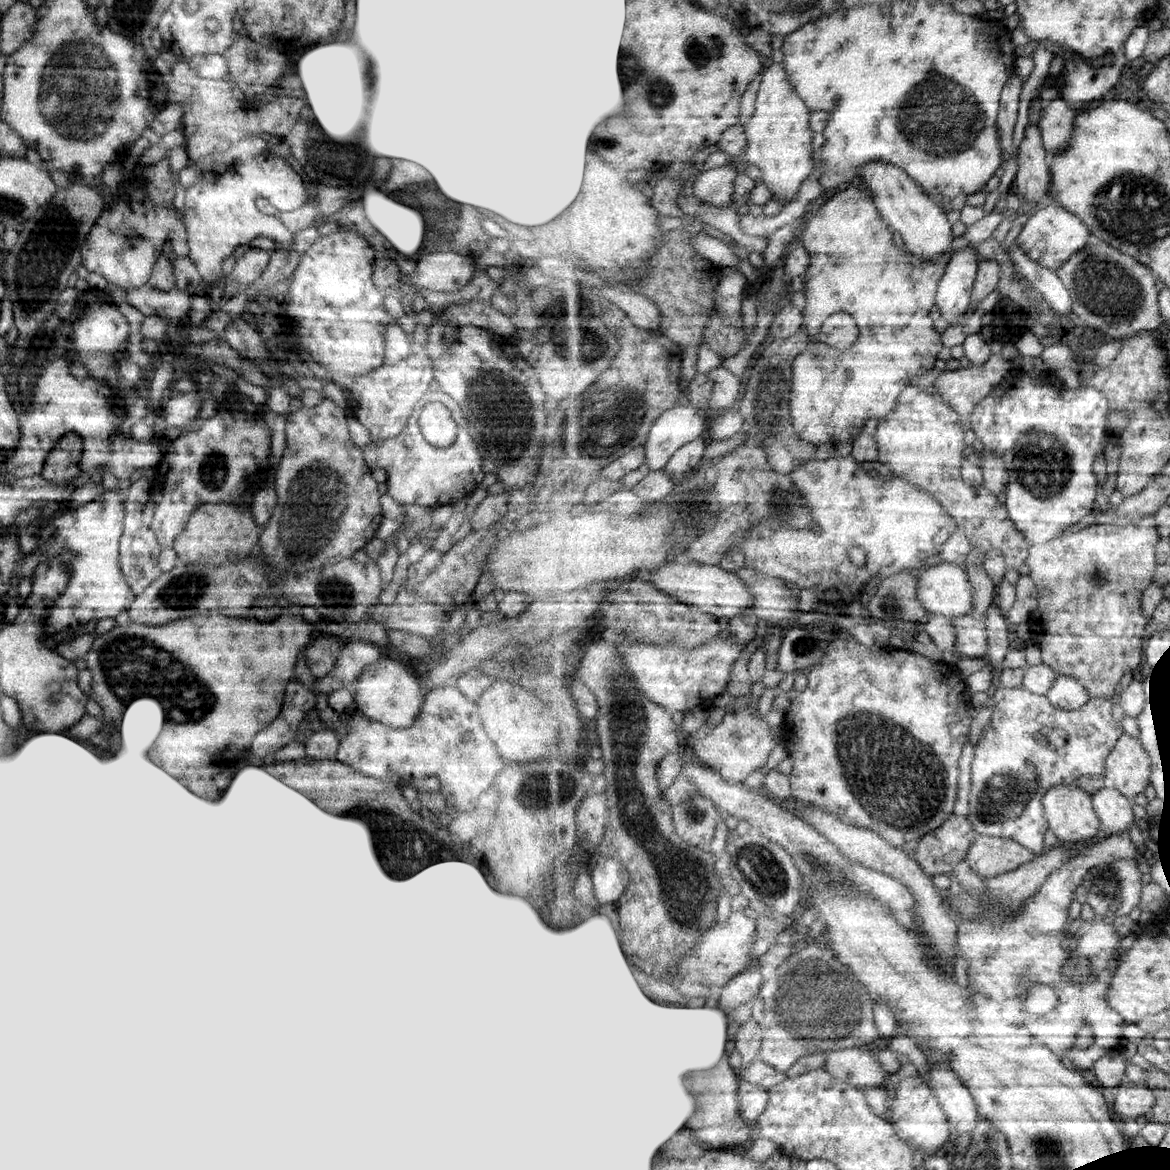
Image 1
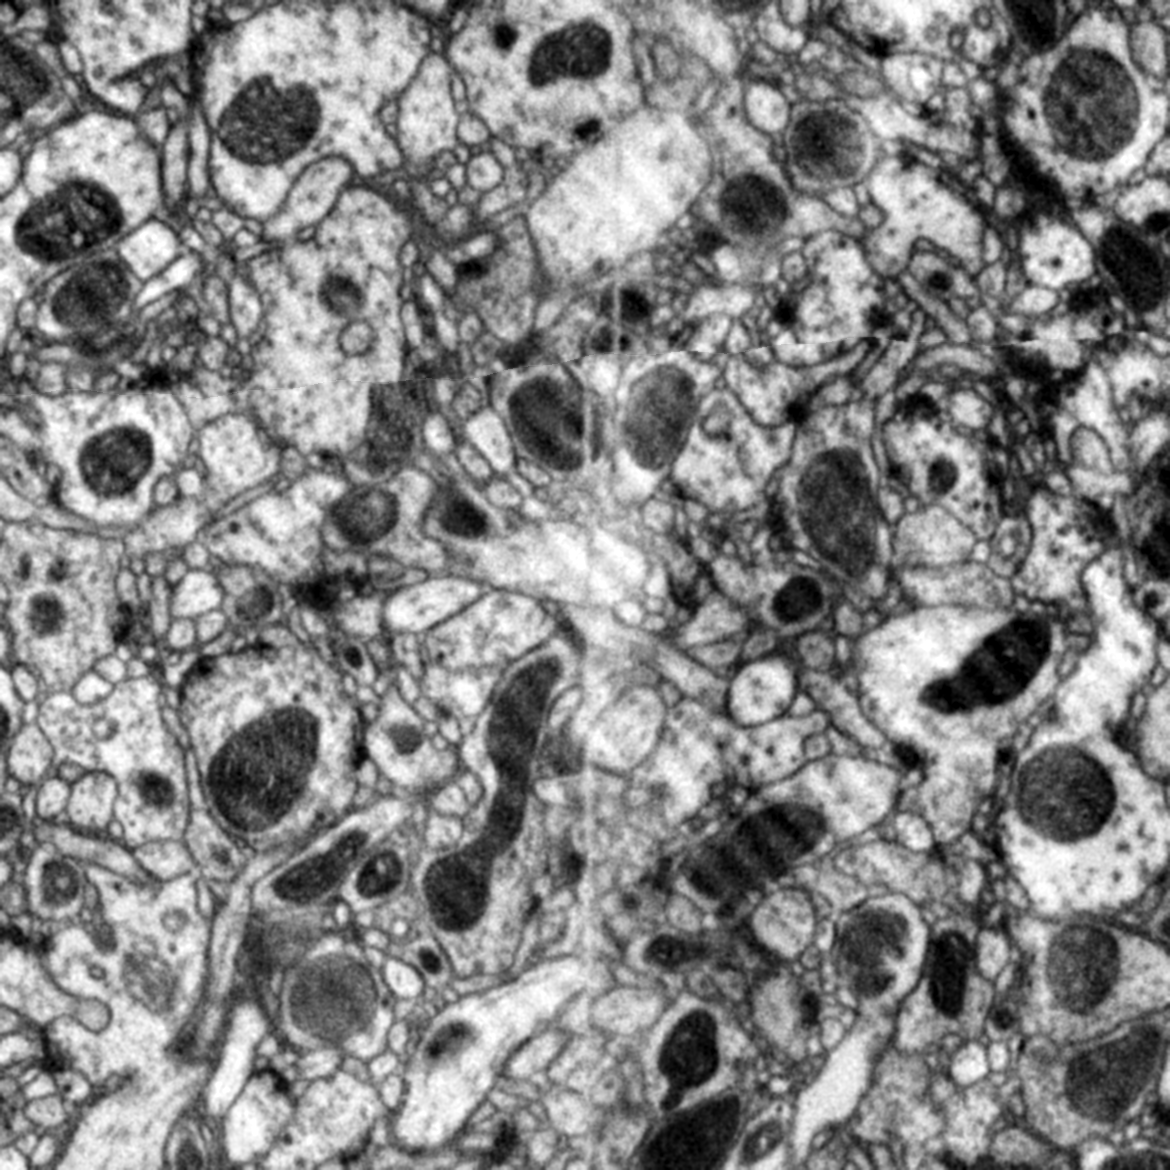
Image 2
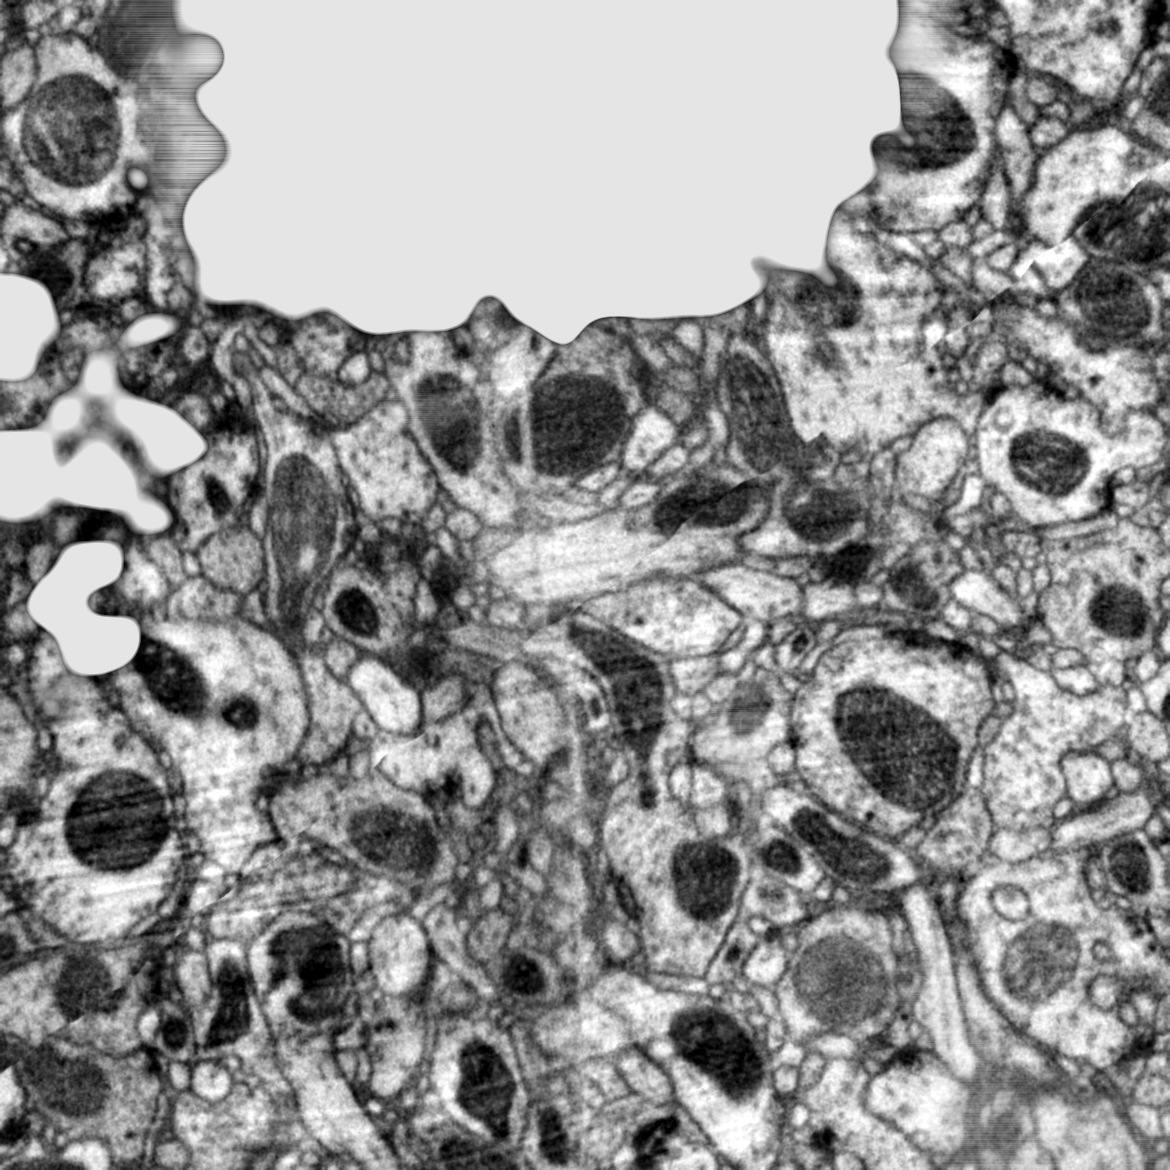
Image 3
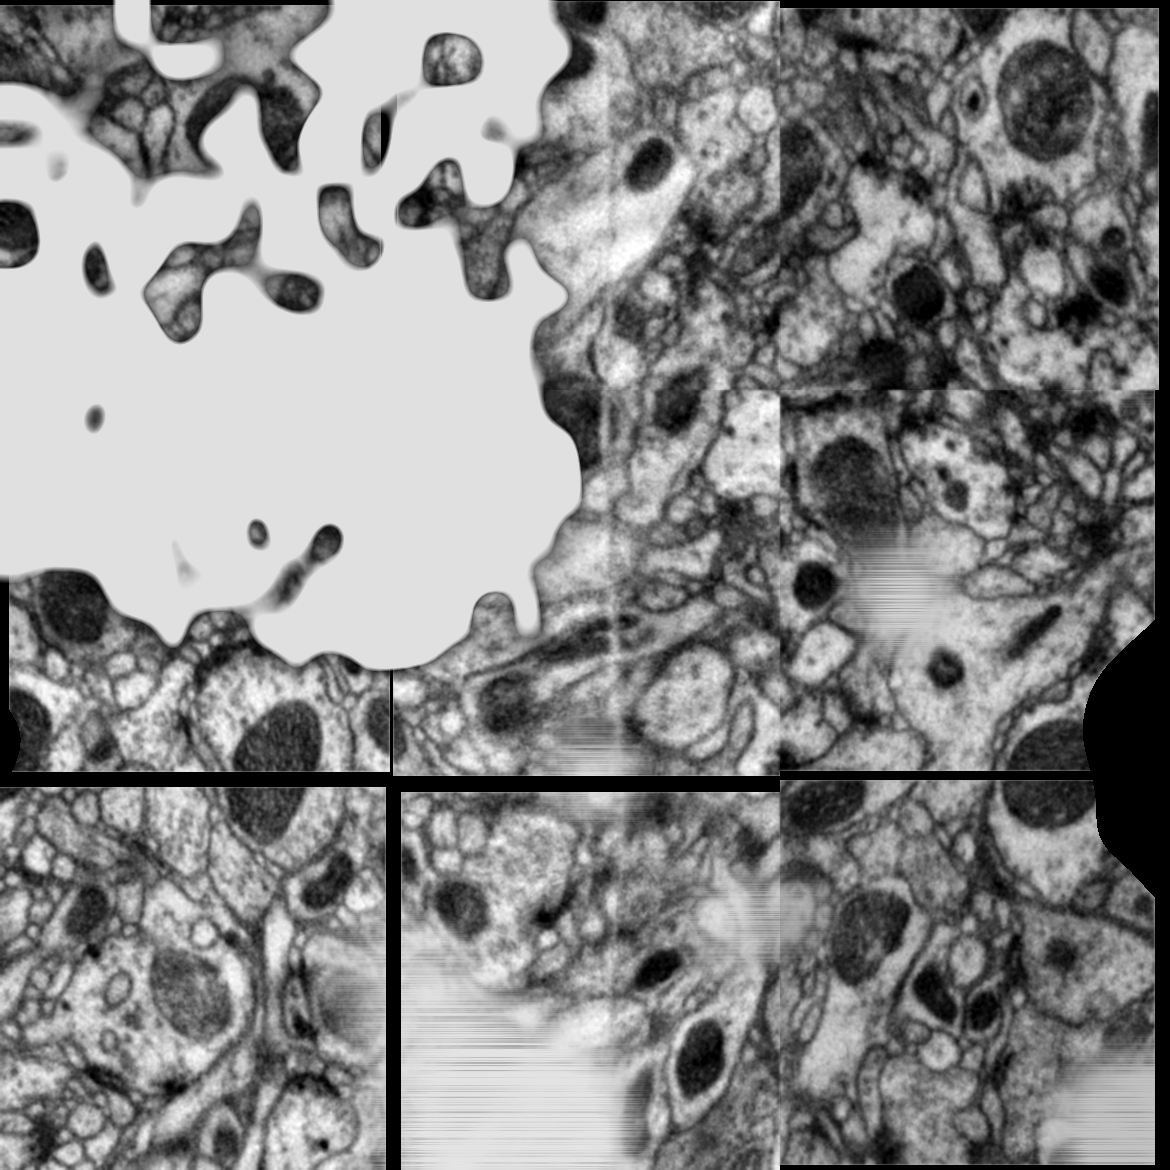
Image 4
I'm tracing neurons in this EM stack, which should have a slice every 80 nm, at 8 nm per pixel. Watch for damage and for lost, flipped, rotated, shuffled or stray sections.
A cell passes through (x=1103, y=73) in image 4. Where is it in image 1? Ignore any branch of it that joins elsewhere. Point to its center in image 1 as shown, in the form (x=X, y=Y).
(x=17, y=23)

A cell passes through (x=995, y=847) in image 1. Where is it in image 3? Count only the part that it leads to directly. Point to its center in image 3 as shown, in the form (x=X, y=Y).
(x=1014, y=846)

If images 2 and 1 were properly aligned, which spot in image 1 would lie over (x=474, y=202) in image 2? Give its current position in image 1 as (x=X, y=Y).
(x=727, y=210)

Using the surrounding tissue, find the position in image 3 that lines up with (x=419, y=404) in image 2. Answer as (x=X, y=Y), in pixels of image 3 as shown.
(x=733, y=407)

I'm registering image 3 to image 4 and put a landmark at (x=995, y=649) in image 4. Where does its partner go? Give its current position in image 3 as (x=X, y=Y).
(x=193, y=682)

